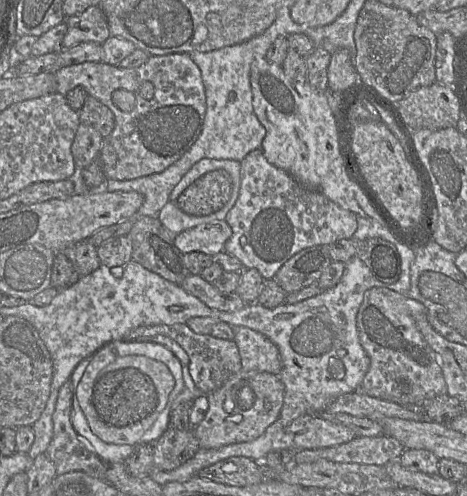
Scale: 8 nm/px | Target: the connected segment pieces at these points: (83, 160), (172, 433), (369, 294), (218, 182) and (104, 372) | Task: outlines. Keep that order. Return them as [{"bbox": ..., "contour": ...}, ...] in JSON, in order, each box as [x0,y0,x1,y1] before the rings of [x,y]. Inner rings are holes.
[{"bbox":[71,123,104,169],"contour":[[[80,123],[71,147],[75,167],[85,169],[97,160],[103,139],[104,137],[96,129],[85,123]]]},{"bbox":[153,427,199,471],"contour":[[[169,427],[154,443],[153,468],[171,471],[194,457],[199,443],[193,430]]]},{"bbox":[356,287,447,406],"contour":[[[387,287],[365,292],[356,317],[359,341],[370,360],[361,383],[362,392],[410,406],[421,406],[428,399],[447,394],[439,358],[418,329],[418,315],[427,315],[427,310],[413,298]]]},{"bbox":[176,170,231,216],"contour":[[[213,170],[194,180],[178,197],[176,205],[186,214],[207,216],[219,211],[231,195],[225,170]]]},{"bbox":[74,341,179,447],"contour":[[[113,341],[99,348],[89,359],[74,395],[92,433],[105,443],[136,447],[148,444],[147,431],[165,410],[171,412],[169,395],[175,380],[169,369],[179,361],[164,346],[155,342]]]}]

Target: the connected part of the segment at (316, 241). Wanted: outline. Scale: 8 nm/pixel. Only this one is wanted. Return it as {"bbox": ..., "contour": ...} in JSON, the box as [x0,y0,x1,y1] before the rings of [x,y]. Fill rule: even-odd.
{"bbox":[223,148,357,280],"contour":[[[260,148],[251,151],[240,161],[240,174],[239,195],[225,217],[232,235],[225,242],[223,251],[237,258],[244,269],[257,269],[264,280],[272,279],[281,266],[301,250],[349,239],[357,229],[356,214],[341,208],[319,191],[302,186],[287,172],[268,163]]]}

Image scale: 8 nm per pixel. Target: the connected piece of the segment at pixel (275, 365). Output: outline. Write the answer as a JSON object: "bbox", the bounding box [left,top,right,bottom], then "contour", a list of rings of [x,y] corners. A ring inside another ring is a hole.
{"bbox":[231,326,282,374],"contour":[[[231,326],[243,371],[279,374],[282,362],[276,345],[263,334],[244,326]]]}

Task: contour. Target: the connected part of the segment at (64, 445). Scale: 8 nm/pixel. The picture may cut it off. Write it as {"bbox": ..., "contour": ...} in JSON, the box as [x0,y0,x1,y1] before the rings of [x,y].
{"bbox":[45,381,106,480],"contour":[[[70,381],[59,389],[52,415],[53,435],[45,452],[55,467],[56,475],[83,472],[90,477],[105,480],[106,464],[87,450],[71,423],[72,391]]]}

